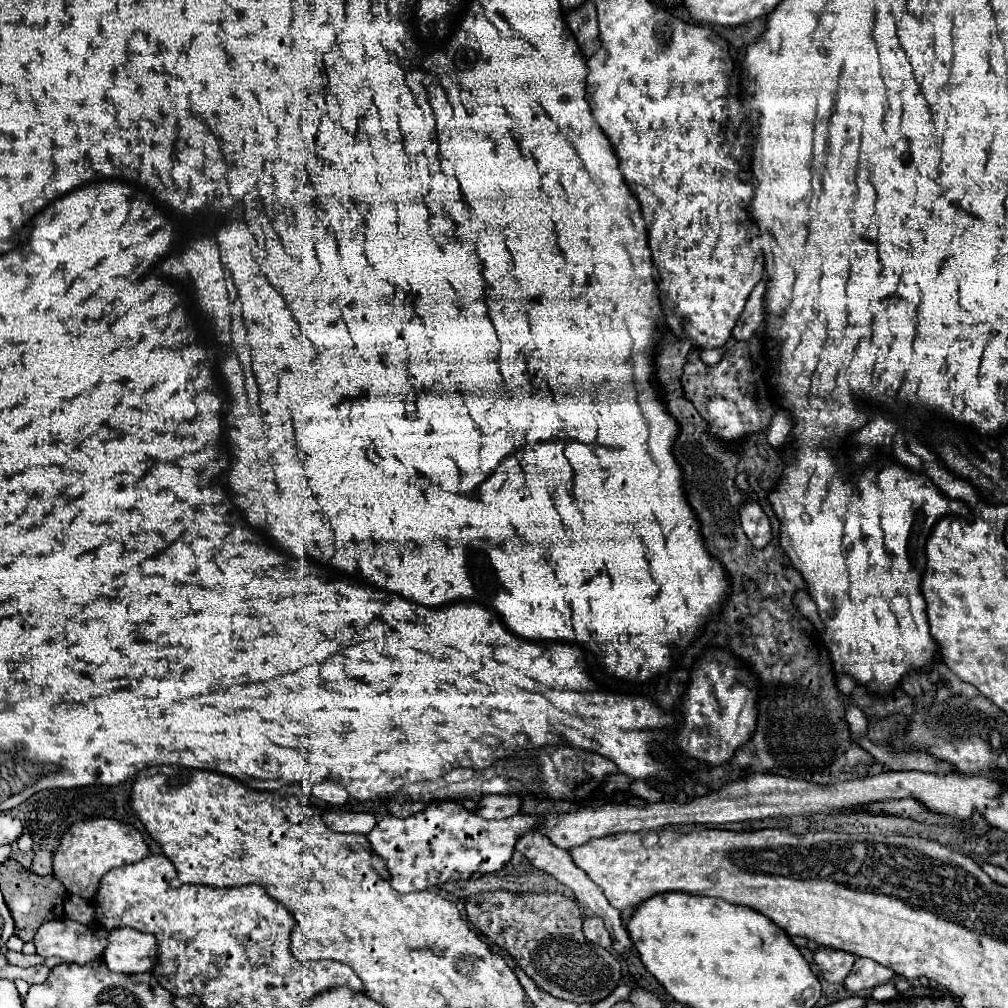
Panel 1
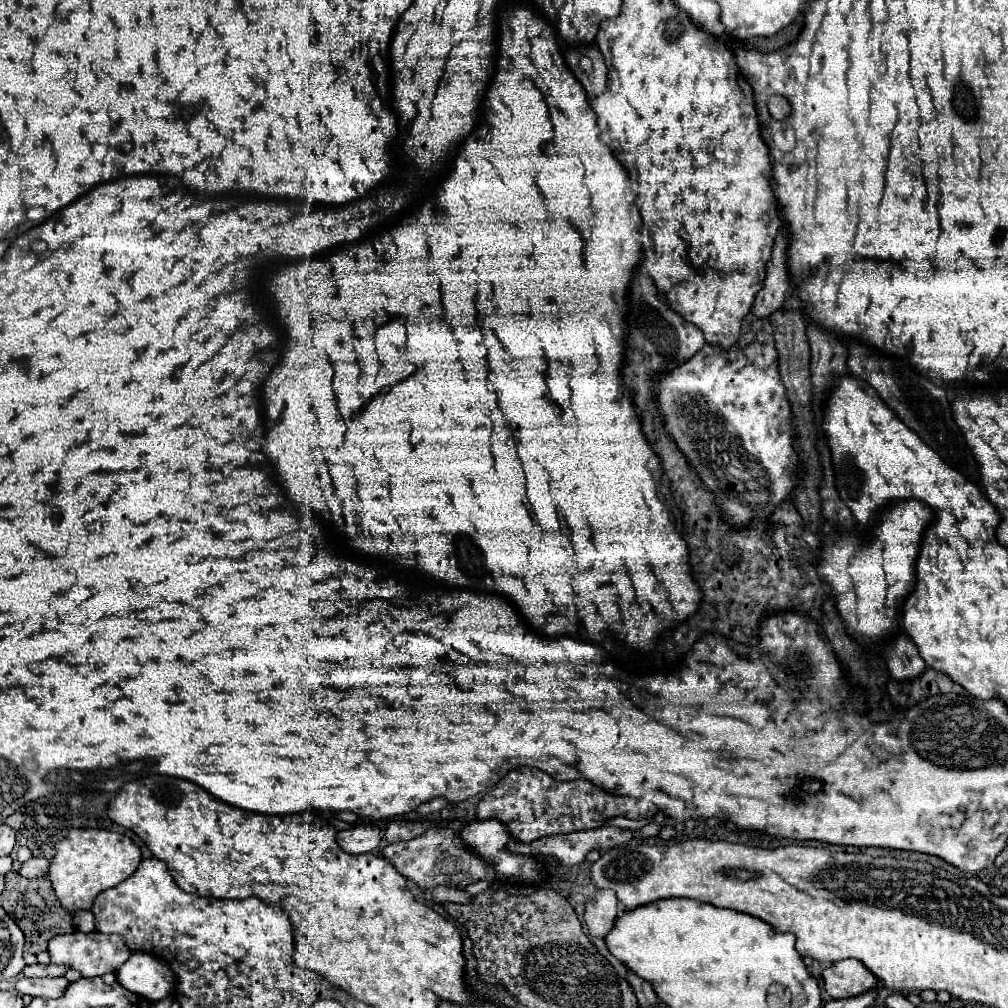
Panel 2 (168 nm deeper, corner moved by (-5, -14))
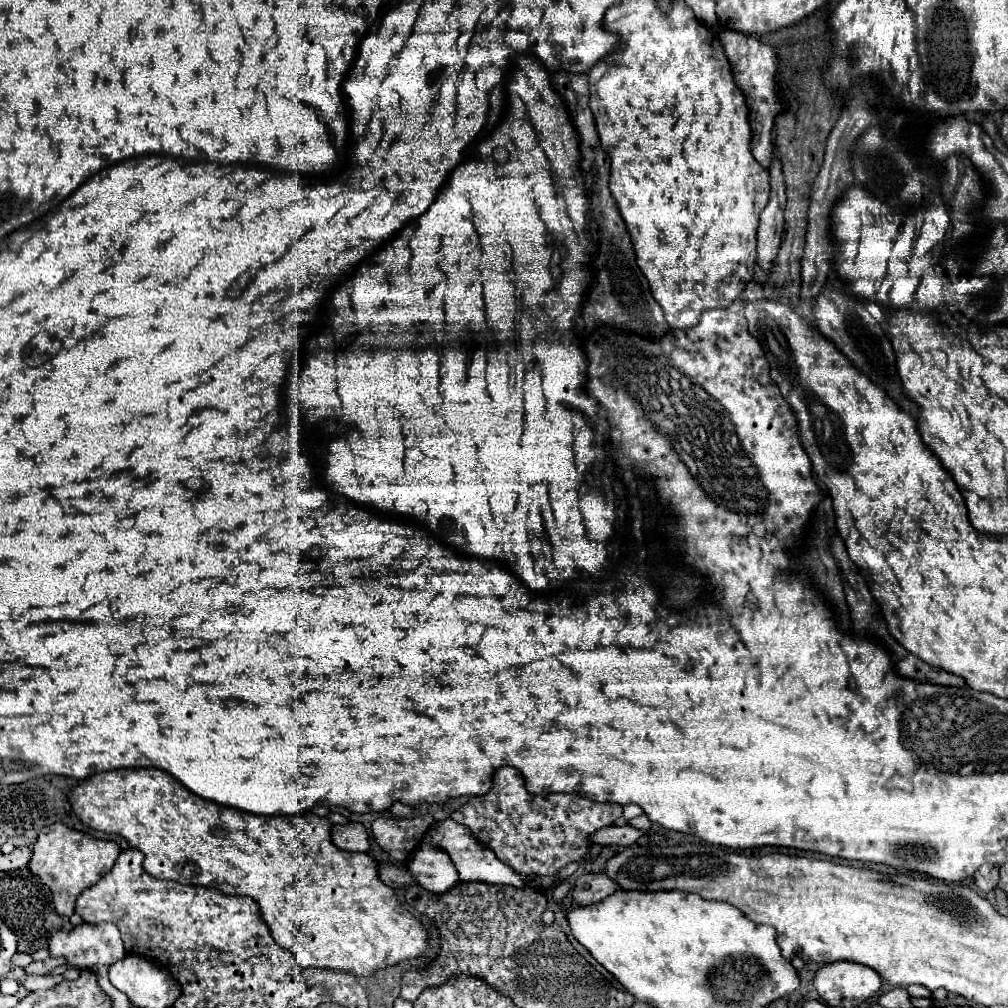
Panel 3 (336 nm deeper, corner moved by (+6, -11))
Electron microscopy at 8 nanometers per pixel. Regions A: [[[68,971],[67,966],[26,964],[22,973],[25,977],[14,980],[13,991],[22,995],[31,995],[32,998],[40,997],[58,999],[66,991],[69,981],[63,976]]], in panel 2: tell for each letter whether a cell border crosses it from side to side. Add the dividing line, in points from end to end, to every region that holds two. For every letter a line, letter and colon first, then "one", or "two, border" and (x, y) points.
A: two, border (62, 976), (43, 977), (24, 977)

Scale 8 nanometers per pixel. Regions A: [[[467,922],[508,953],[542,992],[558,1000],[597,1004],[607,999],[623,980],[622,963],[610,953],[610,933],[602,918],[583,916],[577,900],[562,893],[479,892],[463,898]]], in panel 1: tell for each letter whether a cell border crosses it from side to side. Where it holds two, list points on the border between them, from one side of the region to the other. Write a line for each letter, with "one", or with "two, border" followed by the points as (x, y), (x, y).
A: two, border (584, 917), (582, 921), (583, 935), (595, 944), (597, 943), (608, 948)

